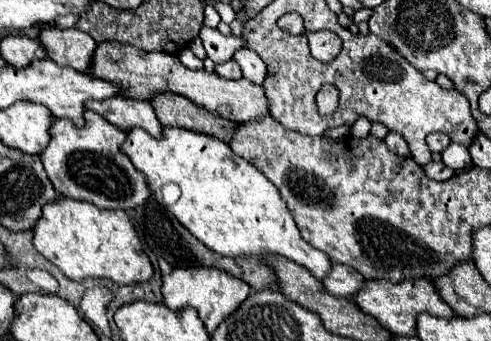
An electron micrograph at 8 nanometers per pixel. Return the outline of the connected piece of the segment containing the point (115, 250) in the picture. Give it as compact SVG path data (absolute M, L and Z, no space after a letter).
M60 196L58 202L46 204L40 220L36 220L32 244L46 260L50 260L70 280L108 278L116 284L136 284L136 282L150 280L152 272L154 272L126 212L124 210L100 210L100 208L96 208L88 202L82 202L82 200L72 200L72 198Z

